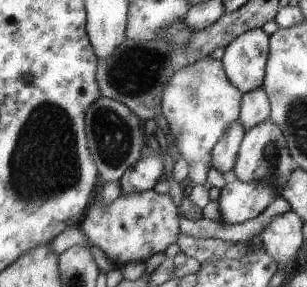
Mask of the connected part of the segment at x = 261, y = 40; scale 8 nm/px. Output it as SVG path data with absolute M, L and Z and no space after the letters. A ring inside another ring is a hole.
M254 28L238 35L225 47L221 59L230 83L244 95L263 87L266 81L268 35Z

